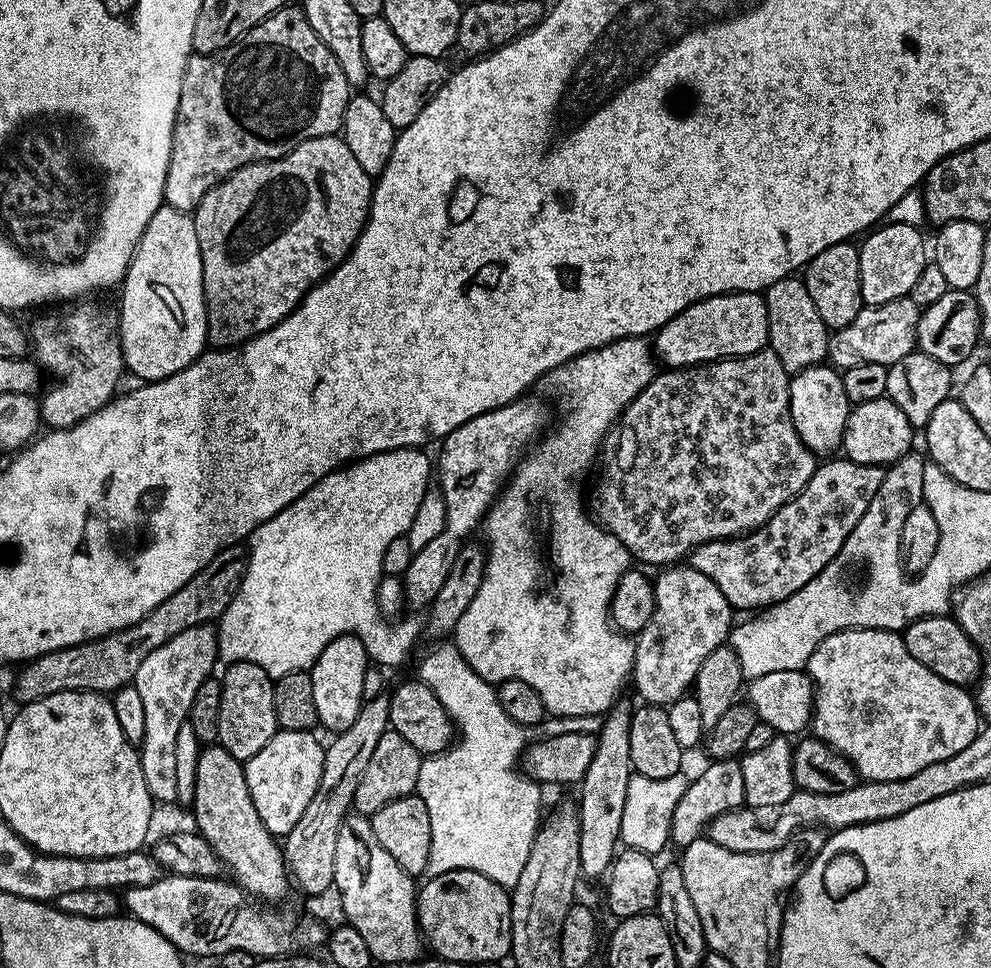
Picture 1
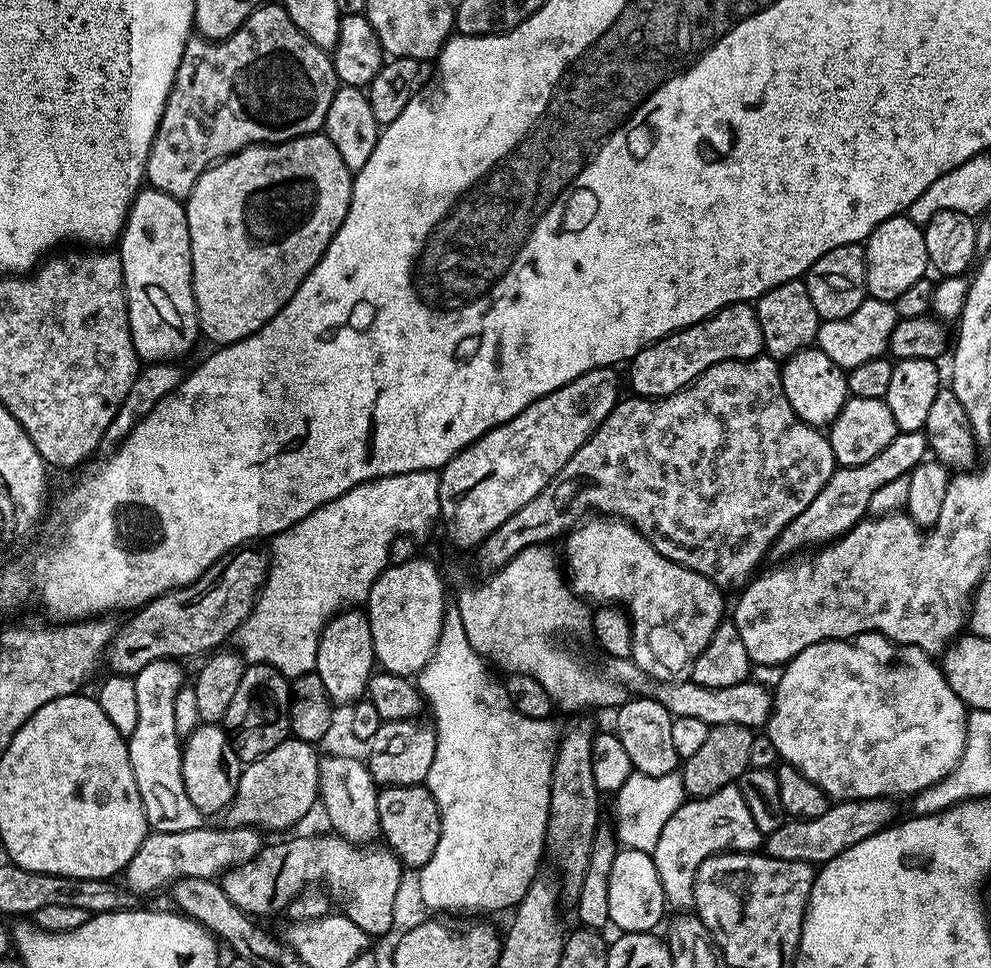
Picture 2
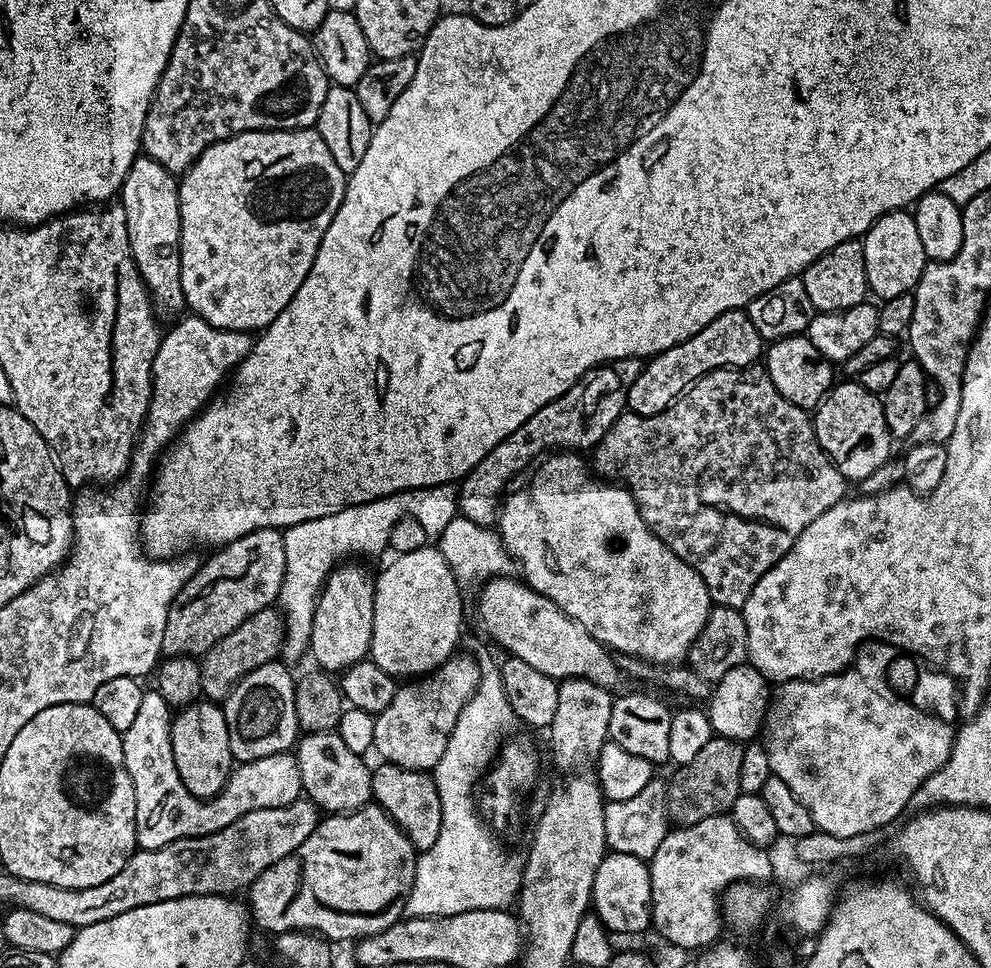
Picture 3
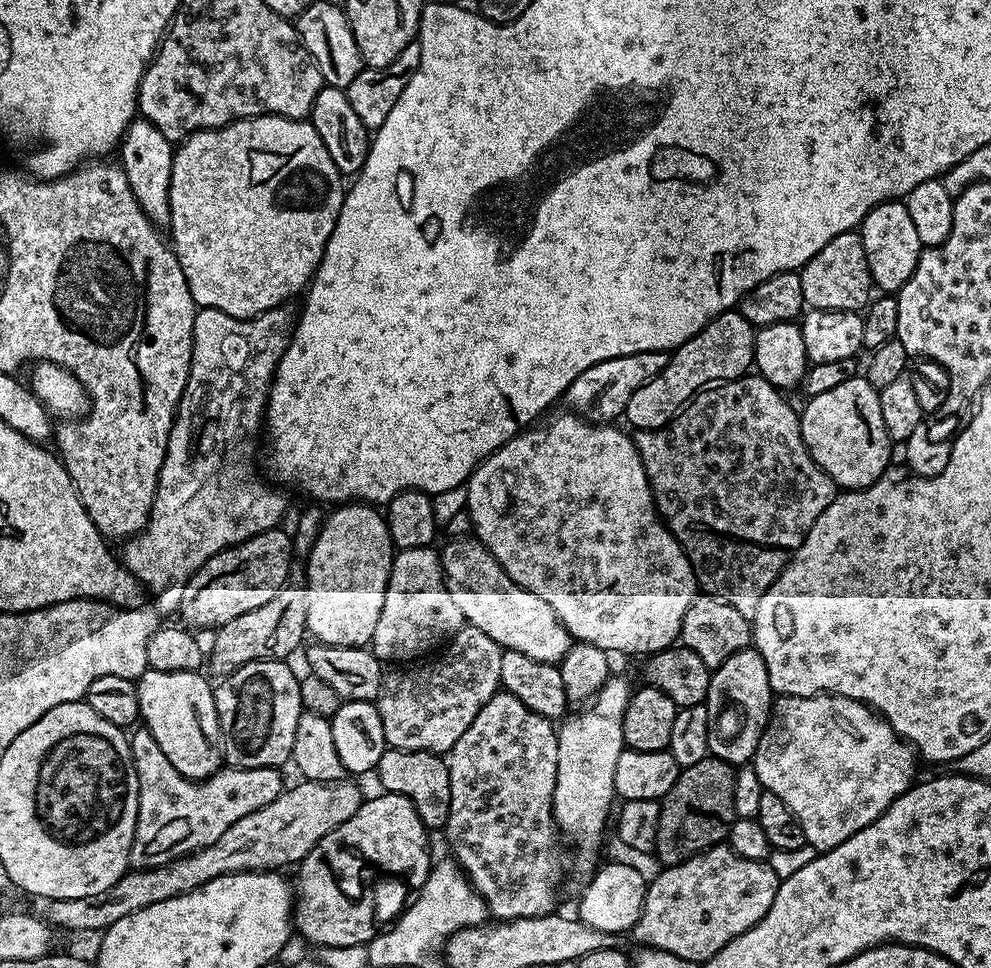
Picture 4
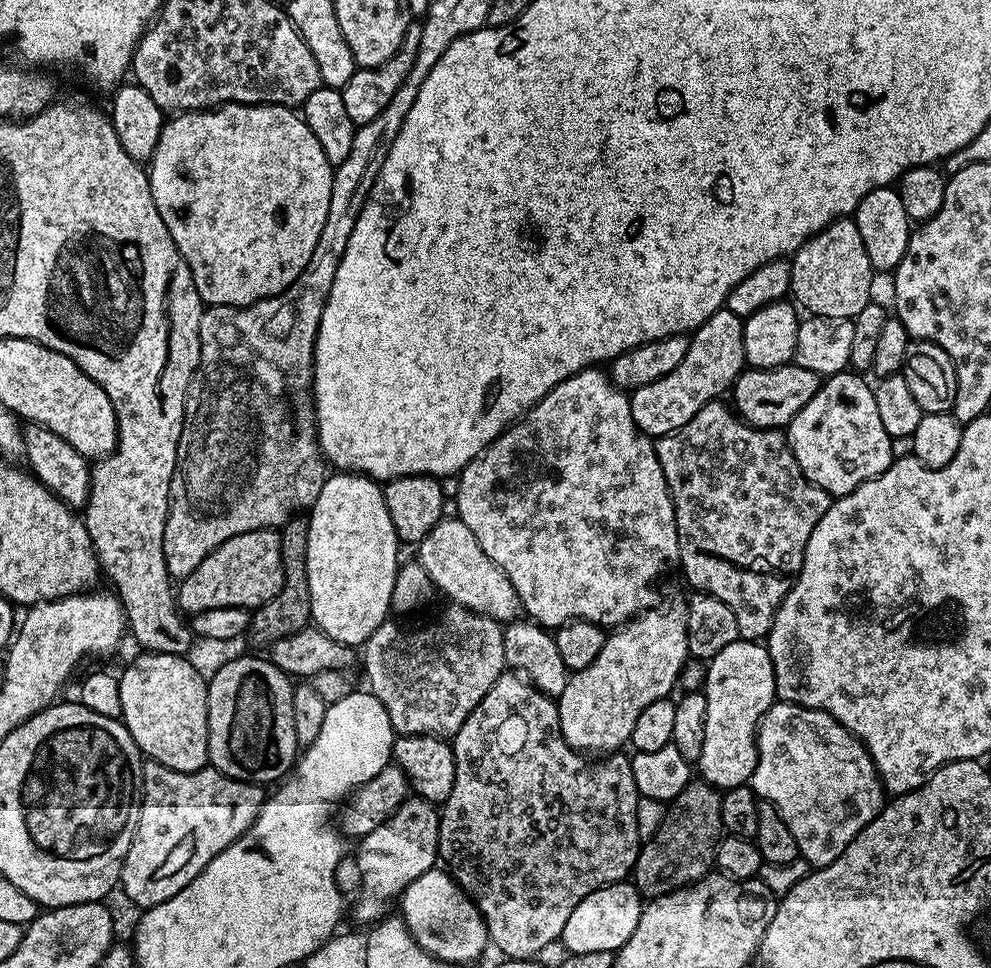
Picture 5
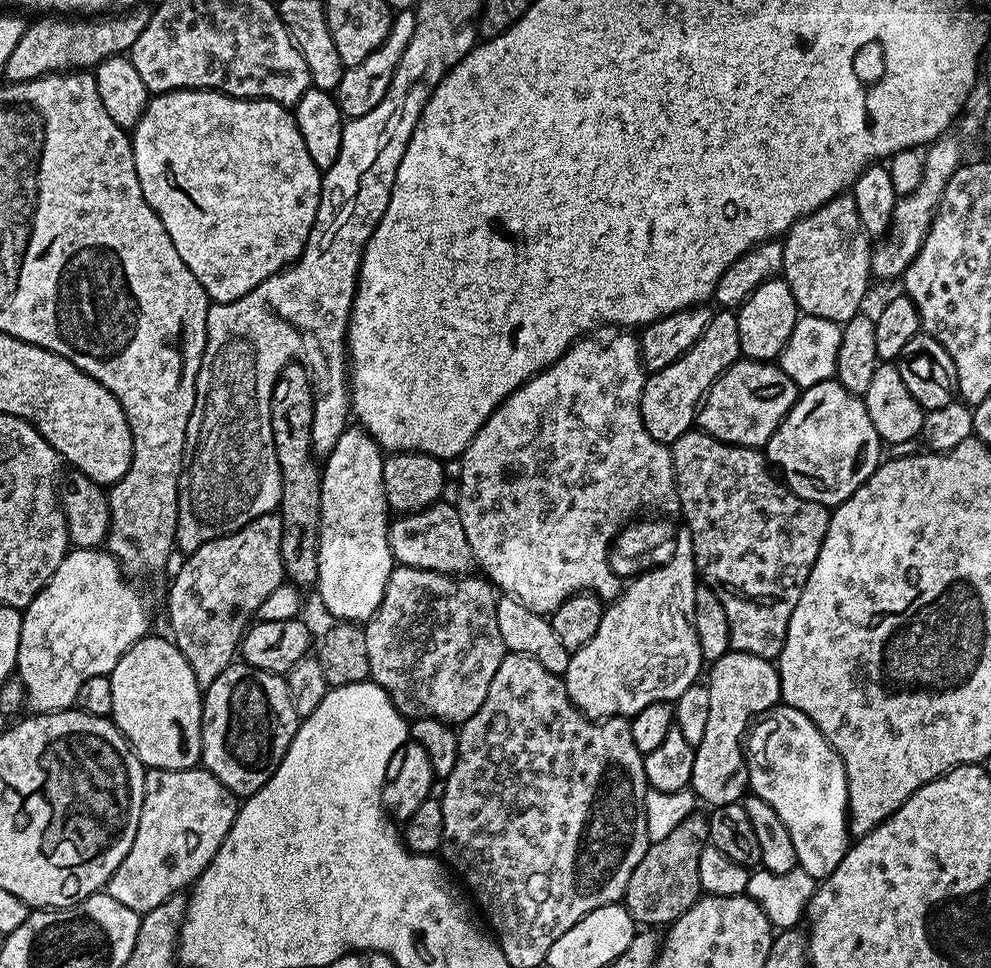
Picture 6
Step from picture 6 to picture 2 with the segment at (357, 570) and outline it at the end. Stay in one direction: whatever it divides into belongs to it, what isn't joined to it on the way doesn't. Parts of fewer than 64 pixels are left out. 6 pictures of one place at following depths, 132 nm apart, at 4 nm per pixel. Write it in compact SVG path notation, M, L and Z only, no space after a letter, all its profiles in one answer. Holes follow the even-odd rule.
M341 610L320 631L315 671L318 678L322 678L322 686L326 686L326 694L333 705L351 706L361 699L368 691L368 679L376 663L370 622L363 611Z

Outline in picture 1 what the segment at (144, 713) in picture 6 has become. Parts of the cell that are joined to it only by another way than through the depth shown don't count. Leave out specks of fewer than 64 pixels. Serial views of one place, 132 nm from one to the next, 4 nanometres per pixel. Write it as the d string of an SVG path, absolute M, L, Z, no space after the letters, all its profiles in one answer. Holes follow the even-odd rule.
M208 746L201 751L200 757L198 758L198 778L196 779L196 793L192 799L191 807L196 808L196 824L195 827L198 829L201 836L206 838L206 842L216 853L220 859L221 865L226 866L232 871L235 883L239 887L243 888L248 893L249 897L255 898L257 901L265 902L264 900L280 900L288 892L288 884L290 888L290 873L288 871L288 865L284 858L281 845L278 843L277 837L272 835L270 830L266 830L266 826L262 826L262 818L258 818L258 810L254 810L254 802L250 798L250 790L246 786L246 774L244 773L244 766L241 761L235 760L232 755L225 748L219 746Z

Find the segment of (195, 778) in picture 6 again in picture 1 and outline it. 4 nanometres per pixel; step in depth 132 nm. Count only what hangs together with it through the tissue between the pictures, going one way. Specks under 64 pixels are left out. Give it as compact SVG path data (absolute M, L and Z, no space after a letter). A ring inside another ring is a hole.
M199 624L190 630L182 630L170 642L158 646L146 658L142 658L142 666L138 666L138 674L134 686L142 698L142 707L146 709L146 730L142 734L142 742L138 745L142 774L146 778L146 786L150 790L153 801L164 804L176 800L174 786L174 770L160 761L160 756L170 758L174 754L174 738L178 727L176 708L183 709L186 698L190 698L202 686L206 679L204 660L216 660L218 642L216 628L212 624ZM277 730L270 742L254 754L254 758L243 761L246 786L250 790L254 810L258 810L262 826L277 838L286 837L290 830L294 830L310 798L314 798L314 790L318 790L318 778L322 778L324 769L325 745L316 741L316 735L315 731Z

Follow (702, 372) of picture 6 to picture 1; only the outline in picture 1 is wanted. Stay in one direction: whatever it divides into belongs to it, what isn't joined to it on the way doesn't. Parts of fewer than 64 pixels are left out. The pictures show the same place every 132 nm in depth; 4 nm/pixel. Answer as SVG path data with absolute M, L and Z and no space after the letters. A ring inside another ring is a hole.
M727 292L694 302L670 318L654 336L655 355L669 369L695 368L713 360L749 356L767 347L768 311L763 295L758 292Z

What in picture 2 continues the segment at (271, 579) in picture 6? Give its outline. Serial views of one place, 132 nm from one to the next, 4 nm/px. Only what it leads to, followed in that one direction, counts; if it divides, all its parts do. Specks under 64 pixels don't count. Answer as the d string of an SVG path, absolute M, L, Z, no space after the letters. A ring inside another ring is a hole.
M249 542L240 544L234 550L230 550L214 566L210 566L194 582L190 582L185 588L173 588L170 592L163 592L158 598L154 598L144 607L135 609L132 616L124 625L115 629L112 643L106 653L106 664L111 671L118 676L135 677L150 662L155 660L179 661L180 656L196 656L199 652L211 653L219 649L224 639L231 637L239 628L256 604L256 598L260 589L264 587L264 577L268 574L270 552L263 543Z

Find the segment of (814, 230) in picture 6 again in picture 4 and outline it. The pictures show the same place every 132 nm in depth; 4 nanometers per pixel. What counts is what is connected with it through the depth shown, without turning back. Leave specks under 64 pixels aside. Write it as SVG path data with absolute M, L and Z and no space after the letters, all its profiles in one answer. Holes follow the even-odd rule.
M856 230L830 238L830 242L826 242L826 246L822 246L822 250L818 250L818 254L814 254L814 258L810 258L810 262L806 262L803 268L799 269L799 274L804 303L809 309L860 312L868 307L874 296L866 250L860 233Z

